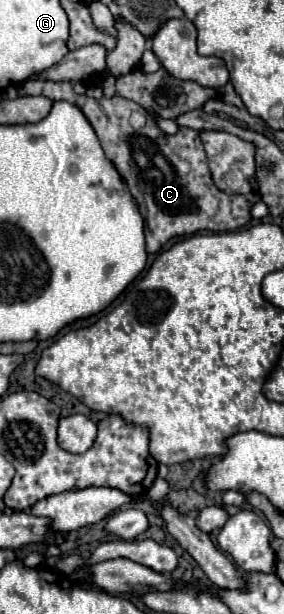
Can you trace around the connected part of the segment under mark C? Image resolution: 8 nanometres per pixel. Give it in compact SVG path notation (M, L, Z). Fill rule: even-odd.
M25 81L17 89L19 97L43 95L51 101L67 101L83 111L95 129L107 159L127 181L147 223L147 253L159 249L173 237L193 235L197 231L235 231L251 221L251 207L261 199L257 191L249 195L227 195L215 187L207 167L199 131L181 127L175 135L163 133L155 119L135 101L125 97L93 99L77 95L69 81Z

